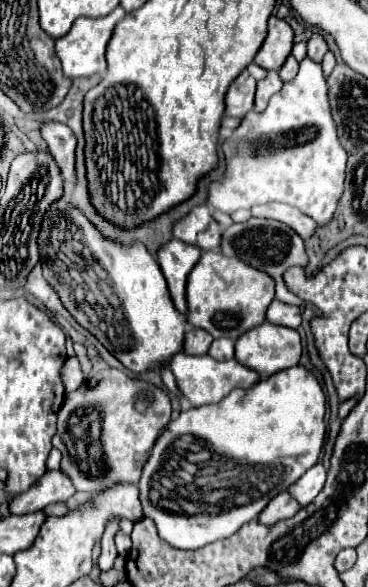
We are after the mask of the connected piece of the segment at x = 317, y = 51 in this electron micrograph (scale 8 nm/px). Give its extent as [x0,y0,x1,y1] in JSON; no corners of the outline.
[308,32,328,62]

